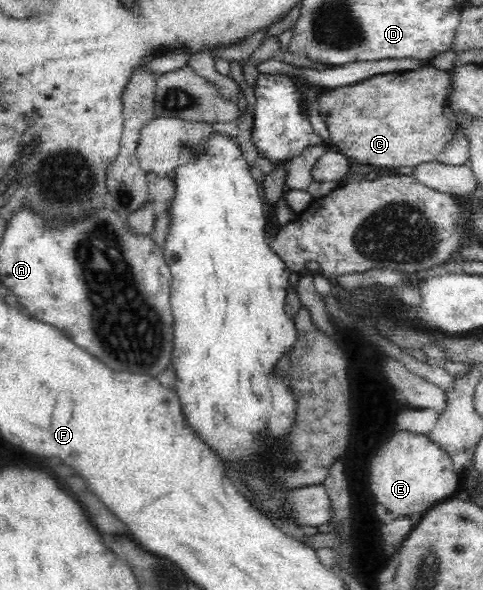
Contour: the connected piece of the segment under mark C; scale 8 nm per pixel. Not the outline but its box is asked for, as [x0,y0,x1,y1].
[316,65,453,167]

